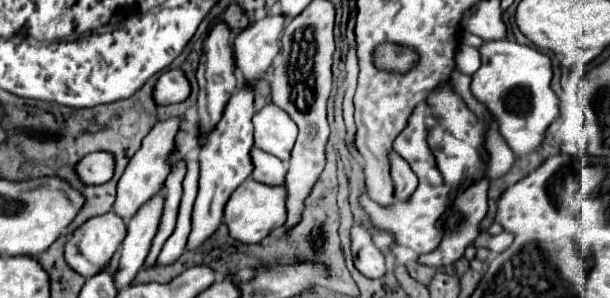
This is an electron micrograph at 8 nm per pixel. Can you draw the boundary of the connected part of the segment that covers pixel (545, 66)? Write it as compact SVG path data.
M507 39L487 41L479 51L483 63L473 75L471 91L499 119L501 133L515 157L523 157L541 145L547 127L559 115L559 97L551 89L551 61L537 49Z

